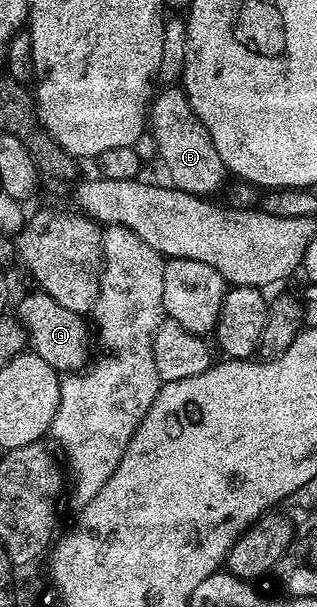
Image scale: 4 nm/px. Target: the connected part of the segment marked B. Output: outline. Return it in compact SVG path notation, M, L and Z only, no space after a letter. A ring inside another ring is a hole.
M170 85L160 91L153 96L148 108L148 131L156 141L157 158L162 159L170 174L169 182L193 195L217 196L214 194L221 189L222 182L228 179L228 172L224 161L220 161L220 153L216 153L216 145L212 145L208 129L204 129L200 117L196 117L181 86Z

